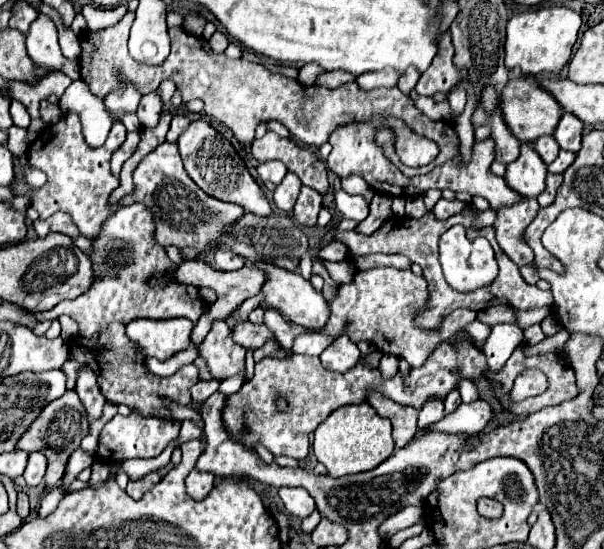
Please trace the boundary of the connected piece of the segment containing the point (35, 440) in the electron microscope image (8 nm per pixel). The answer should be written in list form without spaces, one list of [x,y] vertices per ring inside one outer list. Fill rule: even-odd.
[[[72,389],[64,393],[60,399],[52,401],[42,409],[38,419],[30,425],[30,429],[20,437],[18,447],[24,451],[44,451],[48,457],[48,471],[46,471],[46,487],[56,487],[64,475],[68,457],[78,449],[84,435],[88,435],[88,415],[86,409],[78,397],[78,393]]]

